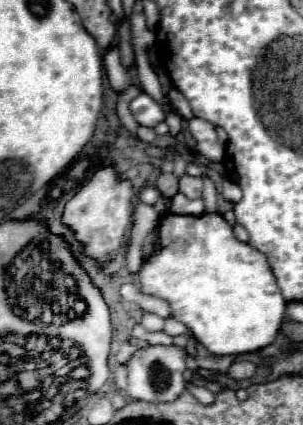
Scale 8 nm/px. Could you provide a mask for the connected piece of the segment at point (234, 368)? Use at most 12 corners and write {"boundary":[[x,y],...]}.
{"boundary":[[238,360],[230,366],[228,376],[236,380],[252,378],[256,364]]}

